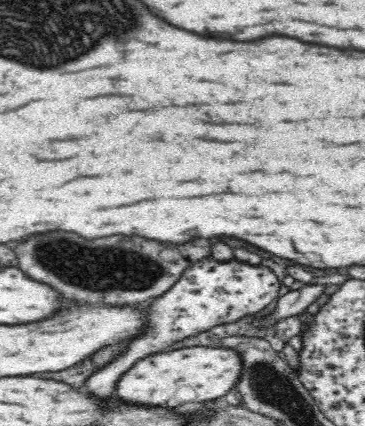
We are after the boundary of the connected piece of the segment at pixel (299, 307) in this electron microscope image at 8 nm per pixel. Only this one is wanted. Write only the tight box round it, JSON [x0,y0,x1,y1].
[270,284,324,322]

